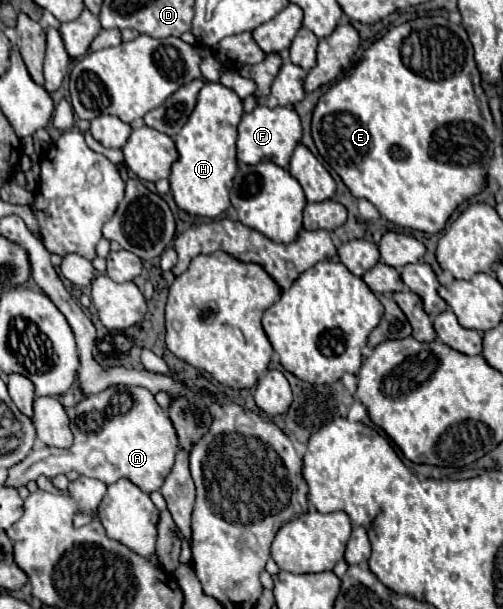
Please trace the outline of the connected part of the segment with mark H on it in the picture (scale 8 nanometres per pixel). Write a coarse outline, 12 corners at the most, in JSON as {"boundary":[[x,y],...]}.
{"boundary":[[205,83],[175,135],[179,209],[219,217],[237,173],[241,99]]}

